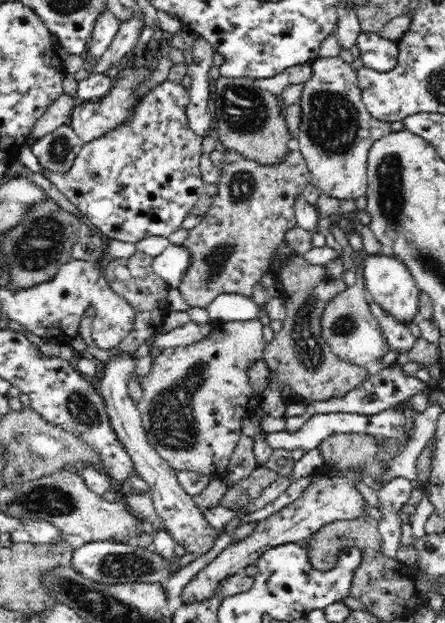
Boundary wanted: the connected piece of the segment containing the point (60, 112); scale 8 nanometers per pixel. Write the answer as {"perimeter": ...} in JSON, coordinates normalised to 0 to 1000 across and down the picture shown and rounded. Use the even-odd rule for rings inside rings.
{"perimeter":[[[139,151],[79,197],[61,222],[58,234],[70,234],[85,222],[128,209],[135,202],[155,199],[164,172],[171,167],[162,154]]]}

